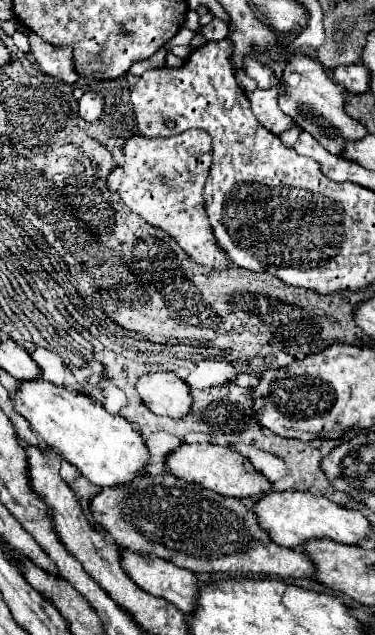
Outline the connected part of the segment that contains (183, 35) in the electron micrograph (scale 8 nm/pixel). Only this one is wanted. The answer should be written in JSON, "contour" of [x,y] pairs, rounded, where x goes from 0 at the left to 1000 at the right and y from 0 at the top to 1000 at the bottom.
{"contour":[[[491,41],[491,44],[485,44],[485,47],[480,47],[459,63],[453,63],[453,69],[443,69],[437,76],[443,76],[443,79],[453,79],[459,72],[507,72],[507,66],[512,66],[512,60],[517,60],[517,57],[523,57],[523,54],[517,54],[507,44],[496,44],[496,41]]]}

